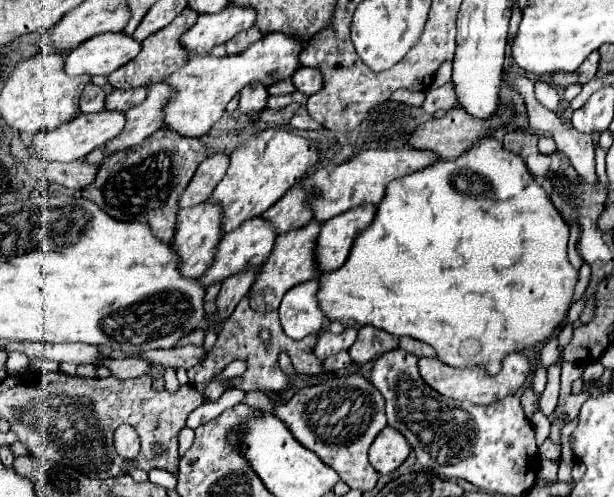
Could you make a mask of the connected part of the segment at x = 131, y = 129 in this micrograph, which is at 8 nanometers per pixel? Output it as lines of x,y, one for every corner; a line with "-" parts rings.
161,82
151,84
145,102
125,112
127,124
119,136
107,142
107,154
137,146
141,144
141,140
163,128
161,108
165,108
165,100
169,100
169,88
165,88
165,84

